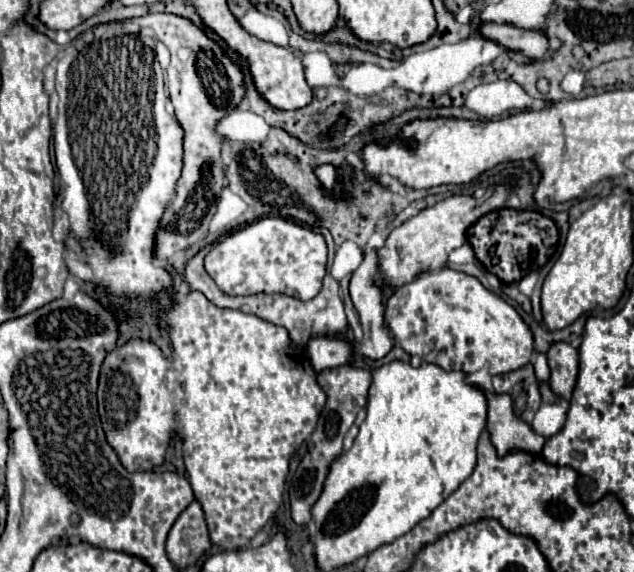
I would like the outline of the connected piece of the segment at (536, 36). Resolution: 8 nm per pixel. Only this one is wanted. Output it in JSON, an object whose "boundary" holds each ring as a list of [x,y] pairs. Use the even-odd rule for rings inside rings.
{"boundary":[[[482,22],[480,34],[510,52],[524,54],[532,60],[540,60],[548,52],[548,38],[542,32],[516,28],[512,24],[496,24],[496,22]]]}

